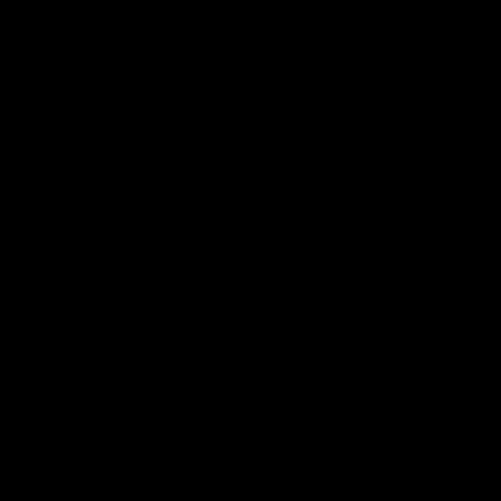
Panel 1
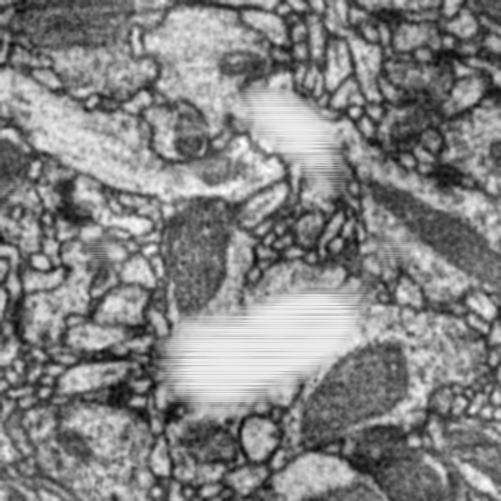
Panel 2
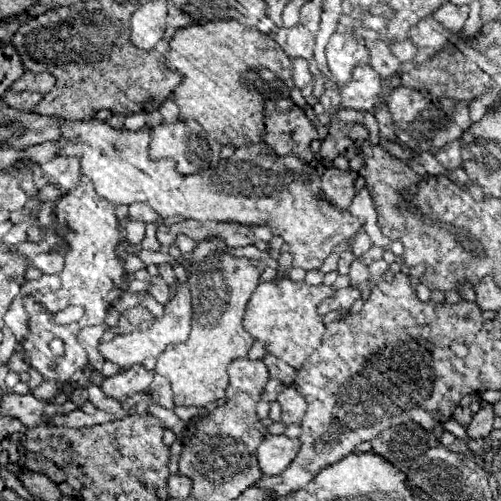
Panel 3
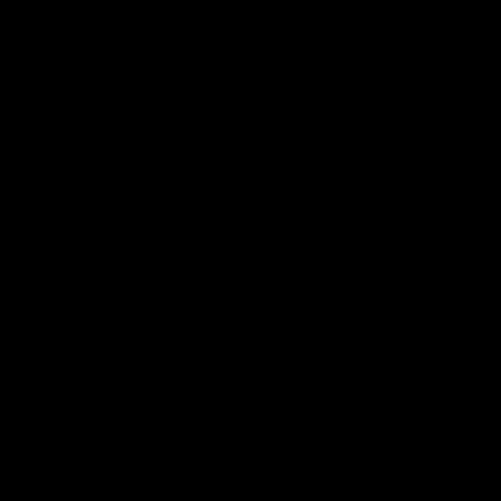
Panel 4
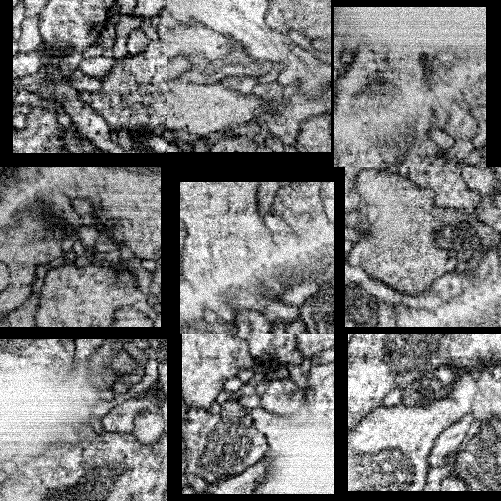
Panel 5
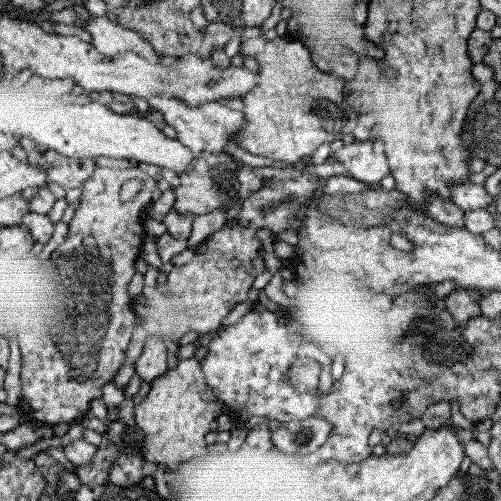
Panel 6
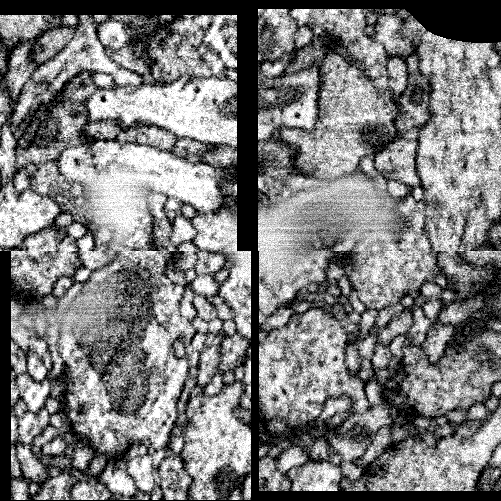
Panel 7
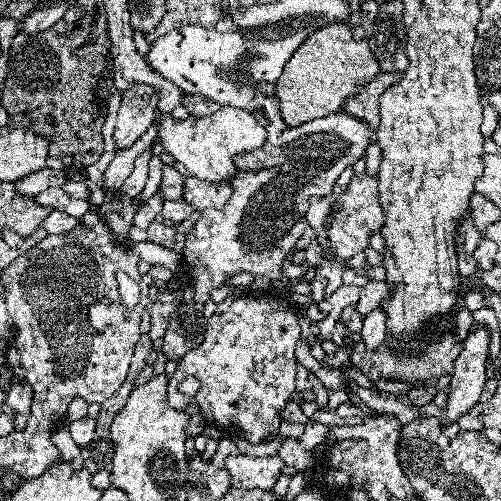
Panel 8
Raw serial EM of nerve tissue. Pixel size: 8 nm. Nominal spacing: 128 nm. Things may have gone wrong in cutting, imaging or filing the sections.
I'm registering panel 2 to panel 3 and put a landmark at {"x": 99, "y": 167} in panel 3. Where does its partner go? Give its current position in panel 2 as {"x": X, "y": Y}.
{"x": 94, "y": 150}

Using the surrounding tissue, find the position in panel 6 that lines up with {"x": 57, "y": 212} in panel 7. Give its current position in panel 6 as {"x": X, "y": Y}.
{"x": 44, "y": 176}

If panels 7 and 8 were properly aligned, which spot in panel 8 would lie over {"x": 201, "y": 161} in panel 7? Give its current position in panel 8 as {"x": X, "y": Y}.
{"x": 191, "y": 114}

